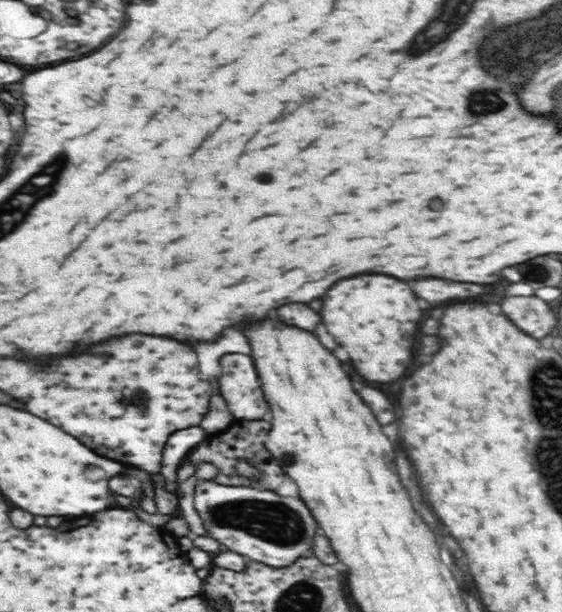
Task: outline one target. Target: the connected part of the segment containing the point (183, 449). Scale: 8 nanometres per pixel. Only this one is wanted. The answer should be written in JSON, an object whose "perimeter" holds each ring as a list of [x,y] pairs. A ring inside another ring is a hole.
{"perimeter":[[[188,427],[187,429],[179,429],[179,433],[172,433],[165,445],[163,451],[163,465],[161,465],[161,473],[167,479],[165,488],[167,491],[176,491],[175,473],[179,469],[179,465],[183,463],[183,459],[205,441],[207,431],[203,427]]]}

